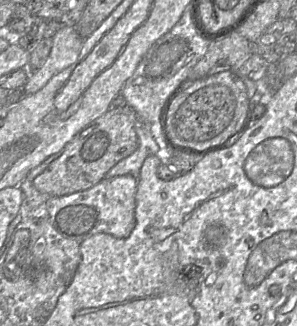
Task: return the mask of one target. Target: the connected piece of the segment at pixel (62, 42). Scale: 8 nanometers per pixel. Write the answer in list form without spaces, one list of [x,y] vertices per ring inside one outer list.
[[[73,27],[59,30],[52,38],[52,48],[44,65],[29,72],[24,92],[33,94],[39,91],[54,75],[73,64],[79,57],[83,42]]]

